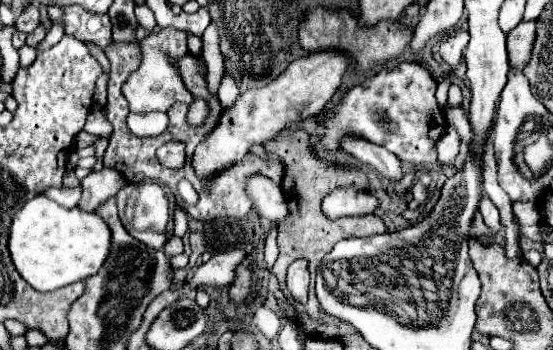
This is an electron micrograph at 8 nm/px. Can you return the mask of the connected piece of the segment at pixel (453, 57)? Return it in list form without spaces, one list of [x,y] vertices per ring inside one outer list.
[[[459,30],[457,34],[447,36],[445,37],[445,40],[441,42],[441,48],[439,48],[441,58],[449,64],[451,70],[455,70],[457,64],[461,62],[461,58],[463,58],[463,50],[465,50],[467,42],[469,42],[469,34],[467,34],[465,30]]]

